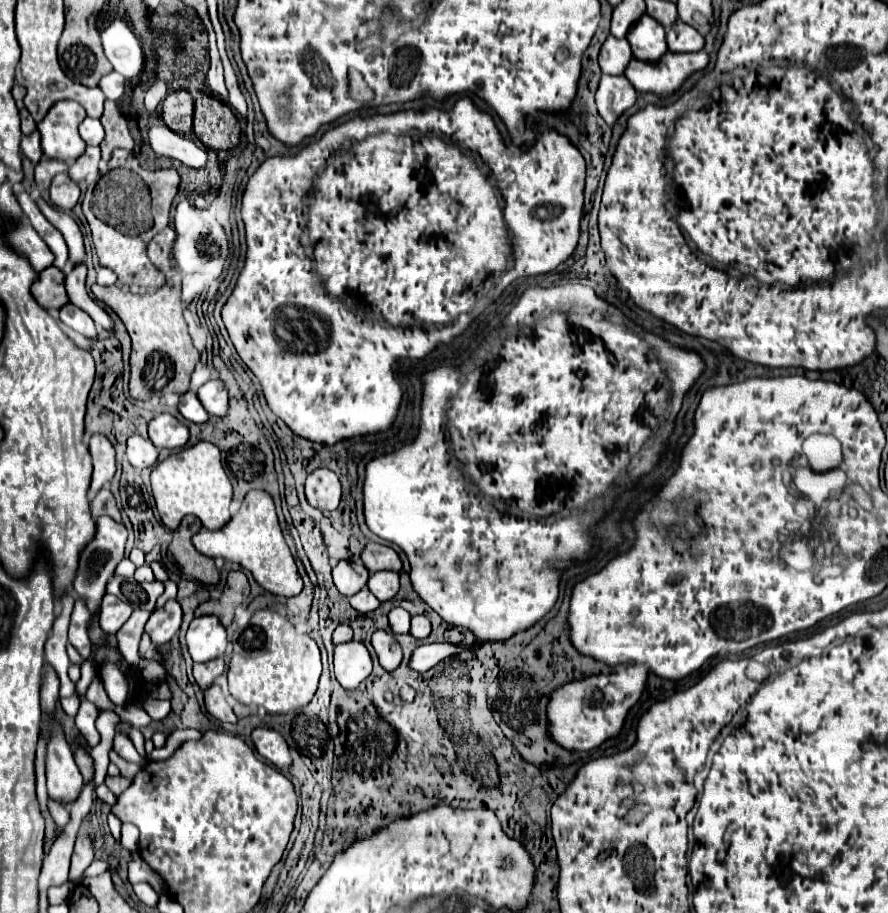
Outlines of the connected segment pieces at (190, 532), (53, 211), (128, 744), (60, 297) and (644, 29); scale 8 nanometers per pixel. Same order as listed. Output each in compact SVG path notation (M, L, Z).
M185 516L181 526L173 532L173 542L169 544L171 556L179 562L183 572L203 584L217 584L219 570L209 556L203 556L195 550L191 538L201 530L201 522L195 516Z
M37 198L35 202L37 202L39 210L43 212L43 216L63 234L63 238L69 246L69 262L71 264L83 262L85 260L85 248L83 248L83 236L81 236L77 222L69 214L57 210L55 206L49 206L43 198Z
M117 732L117 734L115 734L113 750L115 750L123 760L127 760L127 762L139 762L139 764L145 762L145 758L137 754L137 750L135 750L135 746L133 746L133 742L131 742L131 738L129 738L127 732Z
M49 266L39 272L39 278L31 284L31 294L43 308L61 308L69 302L65 286L63 286L63 272Z
M649 14L639 16L633 30L627 32L627 40L631 44L633 56L639 60L659 60L661 54L667 52L665 30Z

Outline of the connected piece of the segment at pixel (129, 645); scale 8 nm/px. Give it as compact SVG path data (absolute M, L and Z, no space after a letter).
M141 608L133 610L131 618L115 634L119 640L119 650L125 656L125 660L131 664L131 668L137 668L137 664L139 664L139 640L141 640L141 634L145 630L145 622L147 622L149 614L151 612L141 610Z

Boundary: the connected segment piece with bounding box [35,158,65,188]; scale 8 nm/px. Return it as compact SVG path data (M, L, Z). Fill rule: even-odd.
M41 160L37 166L35 166L35 182L37 184L49 184L49 178L53 178L55 172L65 172L65 162L57 162L57 160Z

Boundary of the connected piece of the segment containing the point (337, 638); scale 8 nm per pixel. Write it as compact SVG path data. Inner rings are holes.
M339 624L339 626L335 628L335 632L333 632L333 642L335 642L335 644L349 642L349 640L351 640L351 636L353 636L351 626L347 626L347 624Z

